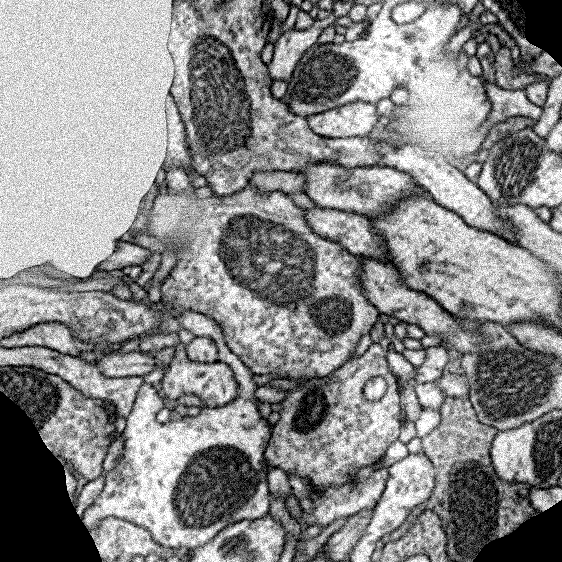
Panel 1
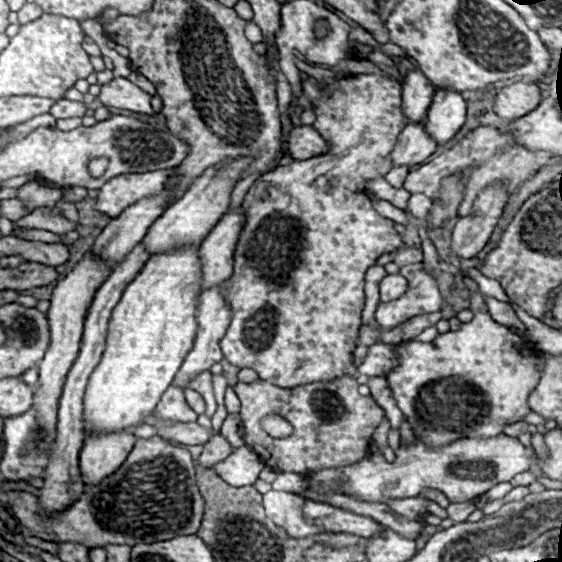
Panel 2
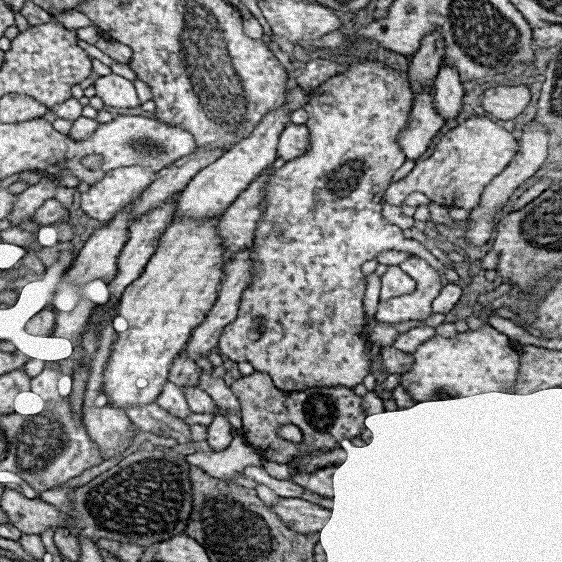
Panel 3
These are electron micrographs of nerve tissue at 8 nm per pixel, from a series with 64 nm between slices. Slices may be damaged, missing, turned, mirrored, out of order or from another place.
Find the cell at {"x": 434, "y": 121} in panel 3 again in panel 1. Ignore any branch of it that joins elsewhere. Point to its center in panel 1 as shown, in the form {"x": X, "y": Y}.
{"x": 119, "y": 254}

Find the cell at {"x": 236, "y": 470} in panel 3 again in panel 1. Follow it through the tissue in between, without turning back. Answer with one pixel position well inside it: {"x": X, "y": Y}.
{"x": 430, "y": 420}

